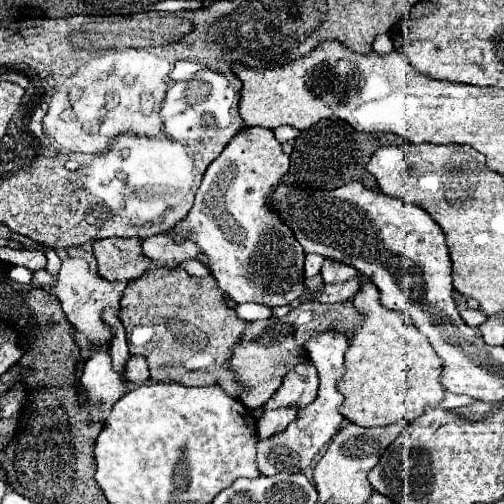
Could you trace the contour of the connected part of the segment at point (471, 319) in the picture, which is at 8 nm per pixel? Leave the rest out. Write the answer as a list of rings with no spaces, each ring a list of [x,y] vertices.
[[[462,310],[462,320],[468,324],[468,326],[480,326],[484,320],[486,320],[486,314],[482,310]]]

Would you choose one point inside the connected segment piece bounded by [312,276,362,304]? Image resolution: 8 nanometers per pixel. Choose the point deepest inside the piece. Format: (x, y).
(331, 293)

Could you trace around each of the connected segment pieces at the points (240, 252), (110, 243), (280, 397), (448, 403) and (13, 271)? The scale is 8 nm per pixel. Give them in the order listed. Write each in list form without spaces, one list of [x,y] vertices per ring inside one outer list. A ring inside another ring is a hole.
[[[242,128],[222,154],[208,166],[204,180],[196,192],[196,204],[184,220],[178,222],[178,238],[188,234],[202,248],[208,258],[208,268],[218,280],[222,292],[226,292],[236,304],[256,302],[266,306],[284,306],[294,302],[304,292],[304,252],[296,242],[292,230],[268,208],[268,194],[276,186],[282,174],[288,172],[290,160],[282,152],[282,146],[268,128]]]
[[[140,238],[94,240],[92,252],[98,262],[98,274],[110,282],[140,278],[150,266],[140,246]]]
[[[304,362],[294,366],[292,372],[286,374],[282,386],[264,404],[264,410],[276,410],[286,406],[302,410],[316,400],[316,394],[318,394],[318,372],[312,362]]]
[[[444,394],[444,400],[440,402],[440,408],[456,408],[456,406],[464,406],[464,404],[472,404],[474,400],[470,400],[470,396],[458,396],[458,394]]]
[[[10,266],[8,272],[6,272],[6,276],[10,280],[18,282],[18,284],[28,284],[32,280],[32,272],[28,268],[24,268],[24,266]]]

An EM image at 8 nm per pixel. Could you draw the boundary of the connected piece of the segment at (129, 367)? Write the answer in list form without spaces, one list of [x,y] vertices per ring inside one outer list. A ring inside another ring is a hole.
[[[132,356],[126,364],[126,372],[124,372],[124,378],[126,382],[132,382],[132,384],[142,384],[148,380],[148,364],[142,356]]]

